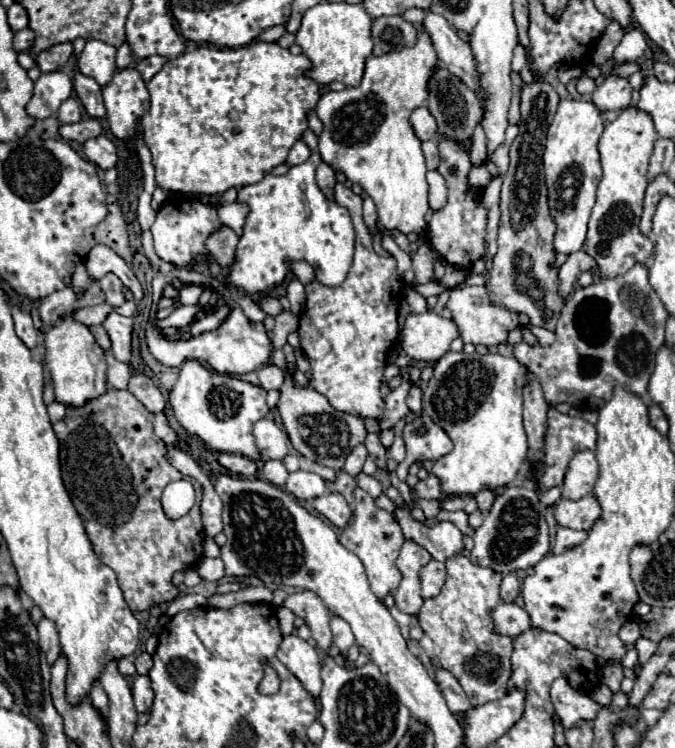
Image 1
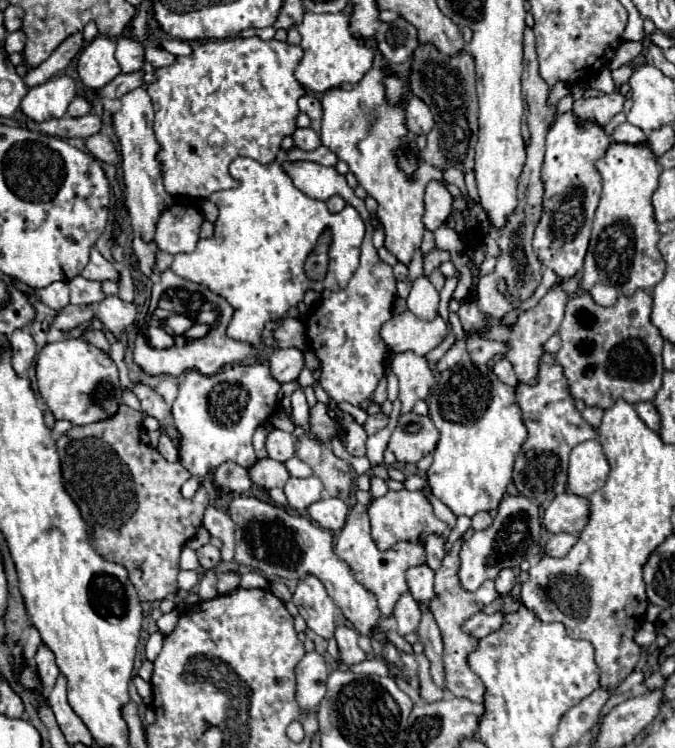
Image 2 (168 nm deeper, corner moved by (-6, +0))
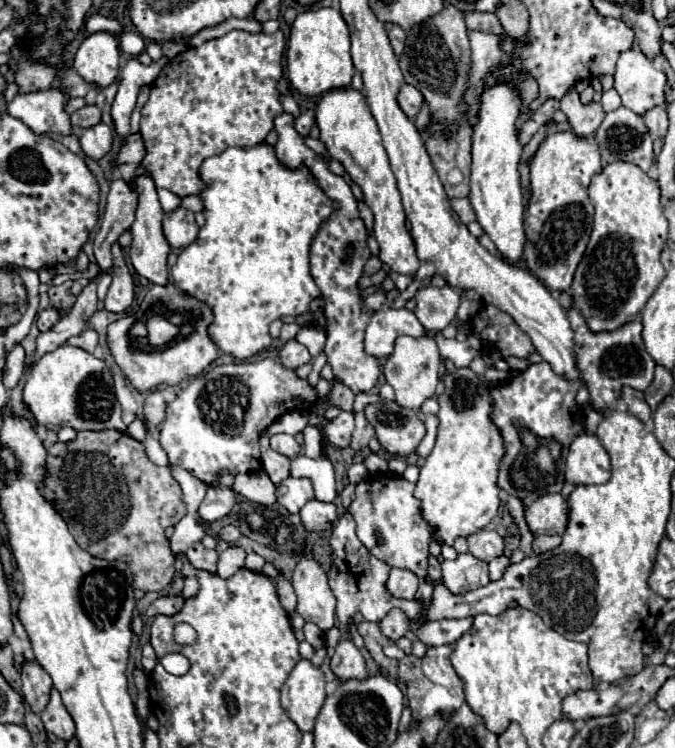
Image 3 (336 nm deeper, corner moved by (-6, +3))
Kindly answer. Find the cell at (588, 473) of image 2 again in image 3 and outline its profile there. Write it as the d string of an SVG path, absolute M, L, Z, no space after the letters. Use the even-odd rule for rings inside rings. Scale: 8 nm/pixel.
M594 434L574 438L566 456L566 482L604 484L610 480L610 456Z

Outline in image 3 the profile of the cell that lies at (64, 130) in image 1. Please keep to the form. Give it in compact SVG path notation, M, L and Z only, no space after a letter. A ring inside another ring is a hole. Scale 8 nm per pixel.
M94 104L84 106L84 108L76 110L76 112L70 116L70 120L74 122L74 128L76 128L76 130L90 128L90 126L94 126L94 124L100 122L100 108L94 106Z

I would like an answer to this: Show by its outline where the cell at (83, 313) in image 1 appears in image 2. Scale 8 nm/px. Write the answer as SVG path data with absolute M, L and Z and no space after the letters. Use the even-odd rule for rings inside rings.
M68 305L56 315L52 325L60 331L66 331L66 329L90 323L90 321L94 321L94 317L96 317L96 313L90 305Z

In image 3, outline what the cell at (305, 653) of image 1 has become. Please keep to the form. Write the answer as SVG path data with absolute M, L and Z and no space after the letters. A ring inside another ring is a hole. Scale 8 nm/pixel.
M300 660L282 686L282 708L300 732L312 732L326 698L326 680L320 668Z

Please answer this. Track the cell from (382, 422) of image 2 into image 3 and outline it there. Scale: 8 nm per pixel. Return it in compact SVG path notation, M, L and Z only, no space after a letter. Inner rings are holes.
M362 412L356 414L356 428L352 432L352 442L350 448L354 450L362 450L368 446L368 440L374 436L374 428L370 426L370 422L366 422L366 418L362 418Z

